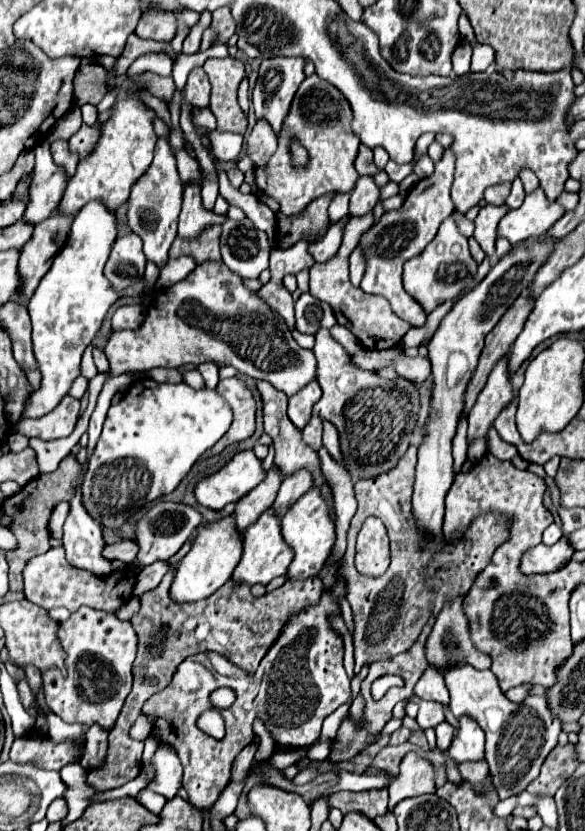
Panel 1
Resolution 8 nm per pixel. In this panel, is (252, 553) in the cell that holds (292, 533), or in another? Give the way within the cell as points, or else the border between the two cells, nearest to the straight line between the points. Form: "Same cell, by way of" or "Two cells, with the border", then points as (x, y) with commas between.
Two cells, with the border (280, 518), (283, 539), (287, 542), (287, 545), (291, 546), (294, 553), (293, 560), (284, 575)

